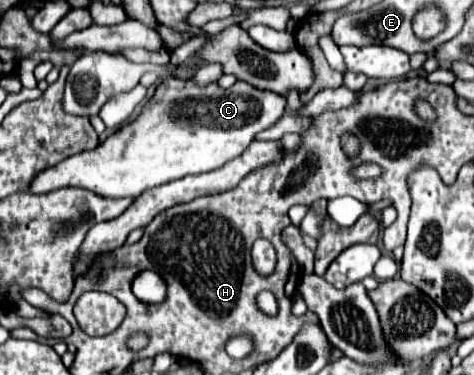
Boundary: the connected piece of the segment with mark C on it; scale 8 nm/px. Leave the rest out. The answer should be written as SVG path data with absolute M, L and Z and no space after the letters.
M164 78L156 84L154 96L146 100L142 112L134 122L110 134L94 150L78 152L58 162L56 166L42 170L42 174L34 178L30 192L46 194L60 188L84 188L108 198L122 198L122 196L136 198L148 188L184 178L188 174L202 174L216 170L224 166L228 160L240 156L260 130L272 126L284 114L284 104L286 104L284 96L272 94L268 90L258 90L254 86L248 86L248 82L240 82L240 80L236 80L236 84L232 84L230 88L220 88L216 82L200 86L194 80Z

